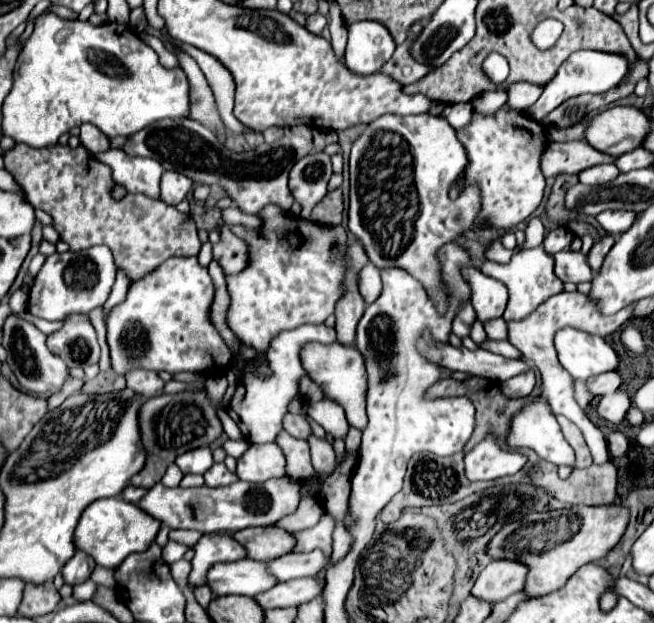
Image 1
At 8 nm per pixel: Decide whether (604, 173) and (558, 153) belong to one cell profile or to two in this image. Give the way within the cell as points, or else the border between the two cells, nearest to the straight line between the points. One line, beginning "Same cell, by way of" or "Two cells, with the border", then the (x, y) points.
Two cells, with the border (578, 175), (585, 169), (593, 168), (594, 166), (600, 164), (614, 164)

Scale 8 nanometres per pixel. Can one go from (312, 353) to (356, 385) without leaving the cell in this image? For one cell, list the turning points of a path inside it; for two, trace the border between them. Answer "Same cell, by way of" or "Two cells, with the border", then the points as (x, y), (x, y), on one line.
Same cell, by way of (334, 370)

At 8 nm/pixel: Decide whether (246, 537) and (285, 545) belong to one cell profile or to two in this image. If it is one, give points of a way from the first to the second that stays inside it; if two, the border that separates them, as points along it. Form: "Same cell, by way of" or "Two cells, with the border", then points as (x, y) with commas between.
Same cell, by way of (267, 540)

